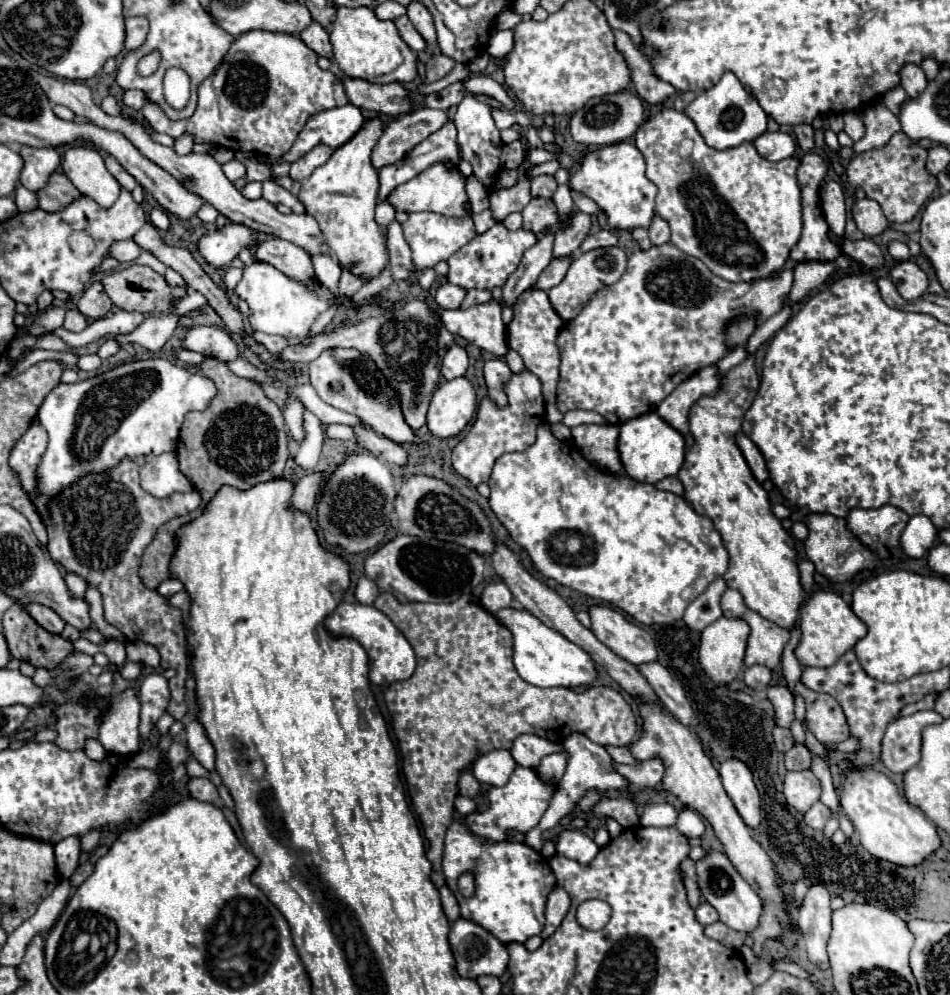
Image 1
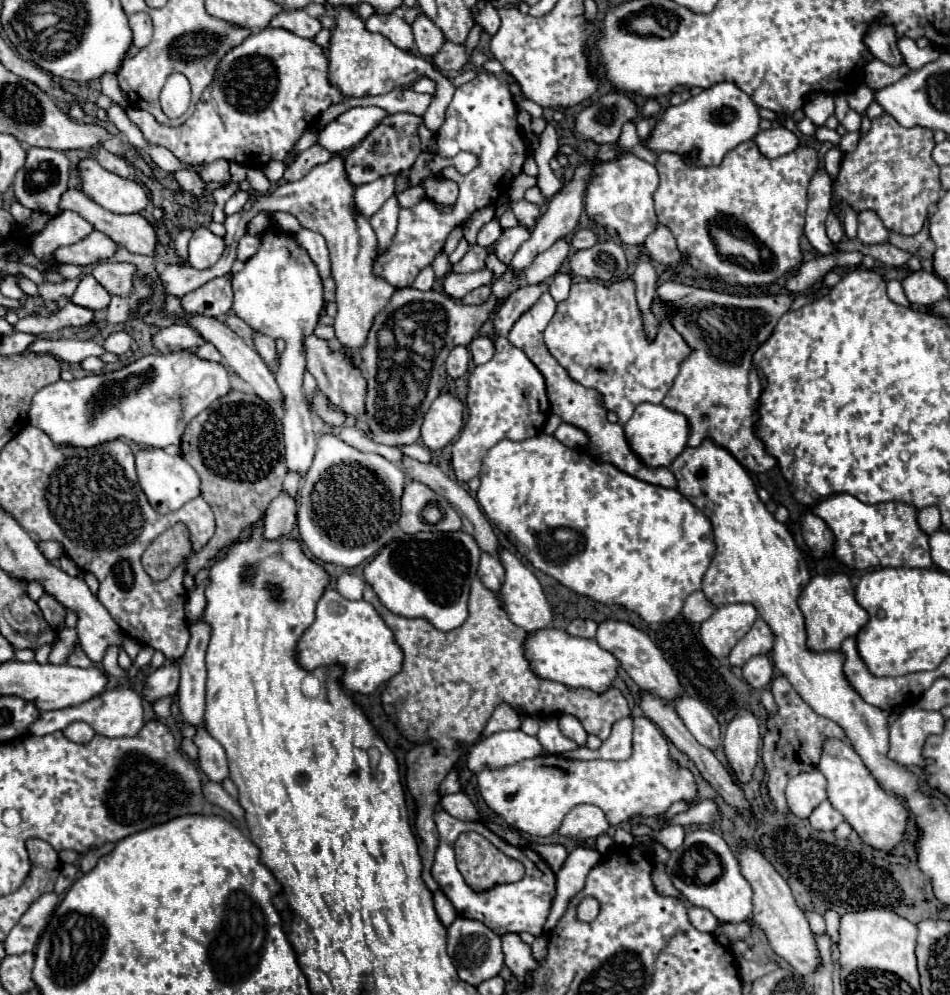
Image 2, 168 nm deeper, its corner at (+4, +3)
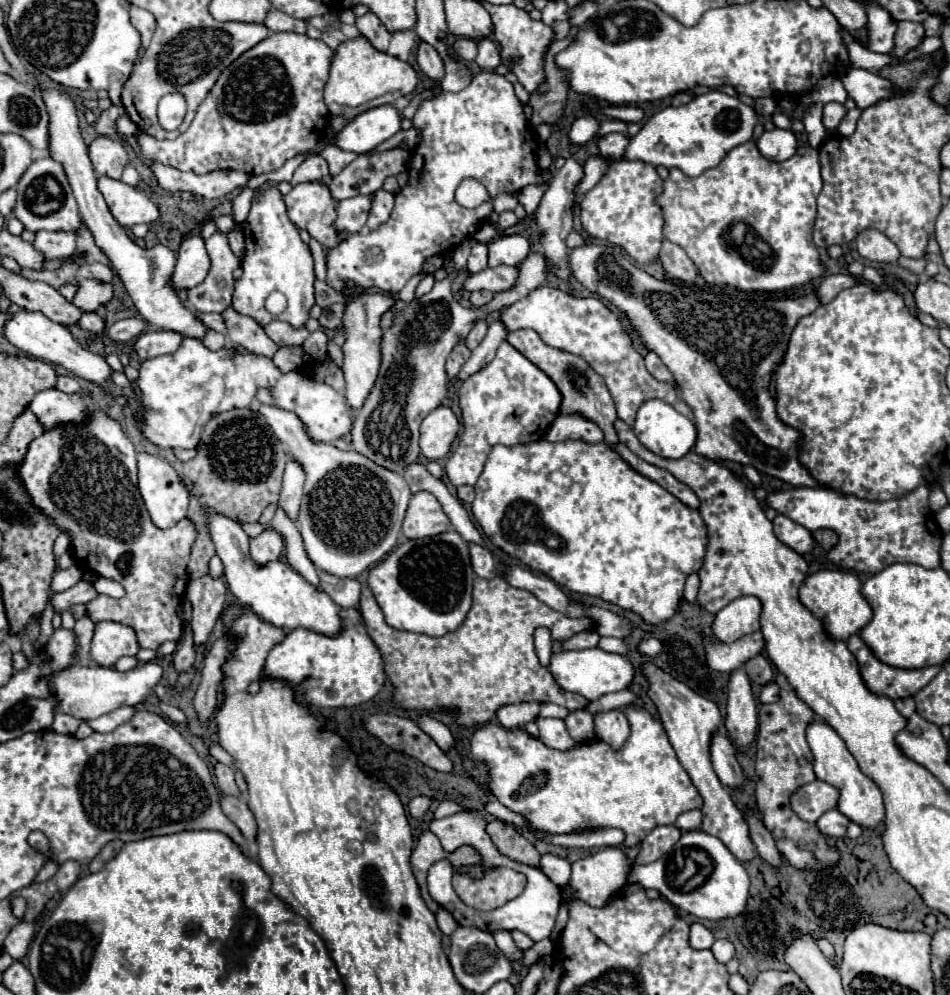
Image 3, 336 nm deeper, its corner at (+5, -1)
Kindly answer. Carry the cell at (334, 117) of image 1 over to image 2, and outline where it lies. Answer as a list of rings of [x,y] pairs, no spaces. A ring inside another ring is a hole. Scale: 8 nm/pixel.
[[[381,107],[349,109],[319,133],[319,145],[335,155],[349,151],[361,143],[385,117],[387,111]]]

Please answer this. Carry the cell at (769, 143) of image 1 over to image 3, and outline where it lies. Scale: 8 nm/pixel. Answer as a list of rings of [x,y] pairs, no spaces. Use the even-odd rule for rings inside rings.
[[[784,129],[764,131],[756,143],[760,153],[770,161],[786,161],[796,153],[796,137],[792,131]]]

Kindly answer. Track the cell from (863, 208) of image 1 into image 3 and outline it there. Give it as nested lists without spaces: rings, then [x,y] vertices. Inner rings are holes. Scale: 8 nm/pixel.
[[[864,229],[856,237],[856,249],[864,259],[894,263],[900,257],[898,247],[878,229]]]

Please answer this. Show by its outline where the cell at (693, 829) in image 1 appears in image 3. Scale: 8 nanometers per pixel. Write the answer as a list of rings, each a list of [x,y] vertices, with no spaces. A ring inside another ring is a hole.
[[[662,825],[662,827],[656,827],[652,829],[646,839],[642,841],[642,847],[640,847],[640,853],[636,855],[636,859],[632,861],[634,865],[638,863],[652,863],[652,861],[658,861],[668,849],[672,849],[672,845],[680,839],[680,829],[674,827],[674,825]]]

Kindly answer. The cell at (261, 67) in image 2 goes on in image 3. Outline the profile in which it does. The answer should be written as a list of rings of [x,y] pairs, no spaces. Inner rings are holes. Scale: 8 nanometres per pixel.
[[[272,33],[246,53],[242,53],[228,69],[224,69],[198,107],[198,113],[190,127],[172,141],[158,141],[152,135],[136,129],[140,153],[154,161],[180,171],[210,173],[216,169],[236,169],[248,175],[262,175],[280,169],[288,159],[314,149],[314,145],[326,135],[330,111],[324,105],[322,89],[328,81],[328,69],[334,51],[318,39],[298,33]]]

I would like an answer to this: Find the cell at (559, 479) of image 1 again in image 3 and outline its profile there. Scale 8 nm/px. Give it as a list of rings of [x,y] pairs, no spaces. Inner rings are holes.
[[[542,439],[514,447],[496,445],[474,489],[476,499],[472,503],[472,513],[496,547],[570,591],[600,597],[640,615],[652,625],[676,613],[686,577],[696,573],[704,563],[708,529],[700,513],[688,509],[666,489],[636,473],[604,443],[550,443]]]

